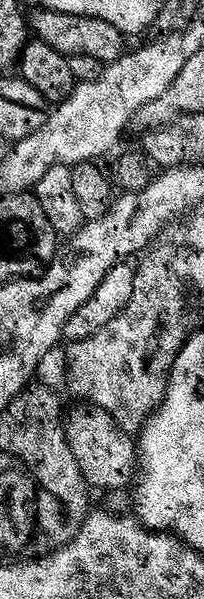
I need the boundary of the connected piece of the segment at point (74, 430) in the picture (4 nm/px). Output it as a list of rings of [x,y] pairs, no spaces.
[[[79,409],[66,422],[67,442],[77,467],[88,486],[99,489],[123,489],[132,484],[137,473],[137,445],[130,432],[124,432],[106,409]]]

